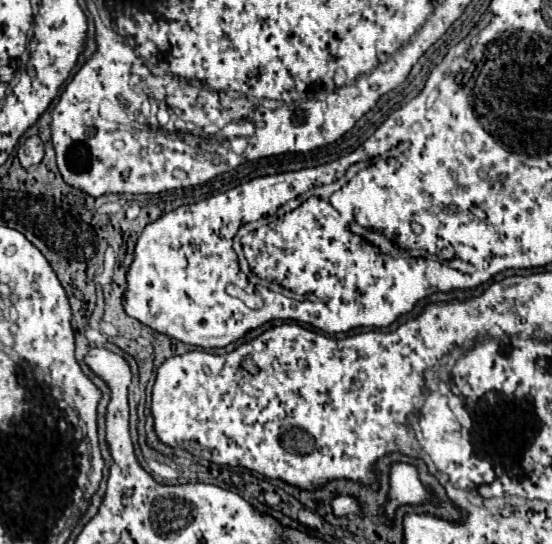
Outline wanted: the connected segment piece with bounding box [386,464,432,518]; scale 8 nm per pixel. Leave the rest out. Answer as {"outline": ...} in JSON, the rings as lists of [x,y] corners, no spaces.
{"outline":[[[394,464],[390,472],[390,502],[386,504],[386,516],[394,516],[400,504],[422,504],[432,500],[432,494],[422,486],[418,472],[410,464]]]}

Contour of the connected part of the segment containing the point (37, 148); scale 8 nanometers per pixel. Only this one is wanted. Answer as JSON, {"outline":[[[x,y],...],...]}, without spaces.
{"outline":[[[30,136],[20,148],[18,148],[18,160],[22,164],[22,168],[30,168],[40,164],[44,158],[44,144],[38,136]]]}

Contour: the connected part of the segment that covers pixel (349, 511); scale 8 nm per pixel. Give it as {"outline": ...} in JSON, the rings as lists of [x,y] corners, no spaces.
{"outline":[[[338,496],[338,498],[334,498],[332,500],[332,508],[334,508],[336,516],[352,516],[352,514],[360,512],[358,502],[352,496]]]}

